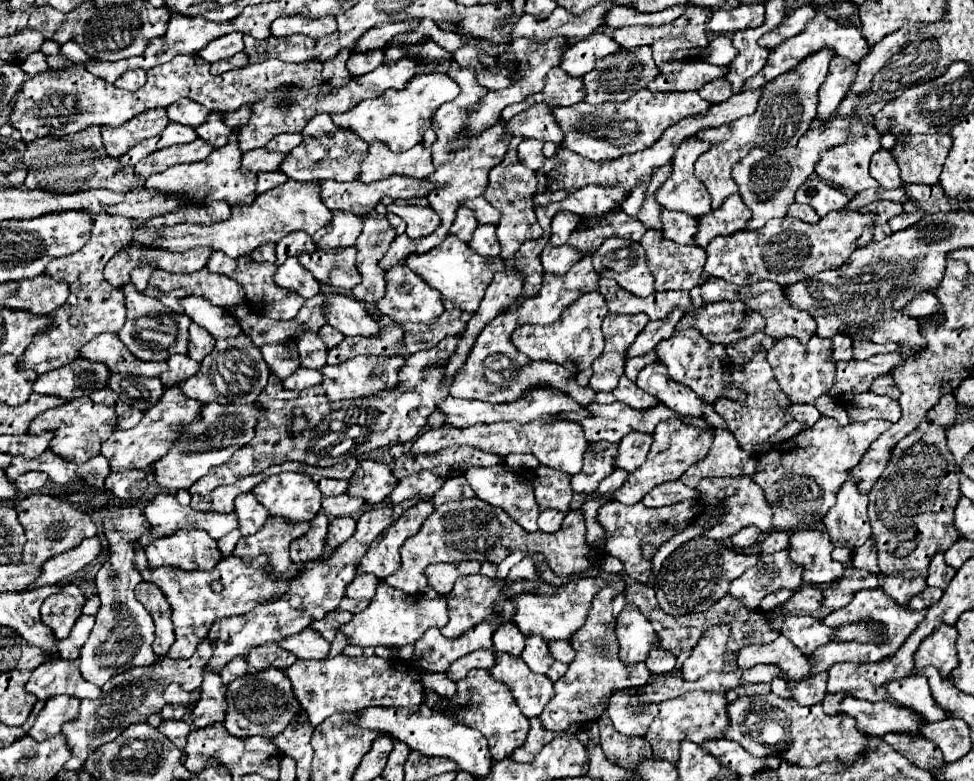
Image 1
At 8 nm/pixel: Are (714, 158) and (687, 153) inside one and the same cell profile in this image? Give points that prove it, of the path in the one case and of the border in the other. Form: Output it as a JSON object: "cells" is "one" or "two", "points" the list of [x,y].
{"cells":"two","points":[[712,210],[711,196],[706,190],[705,184],[701,183],[694,174],[694,164],[714,144]]}

